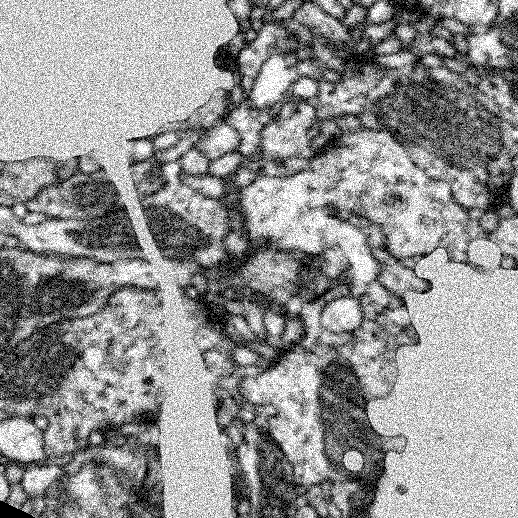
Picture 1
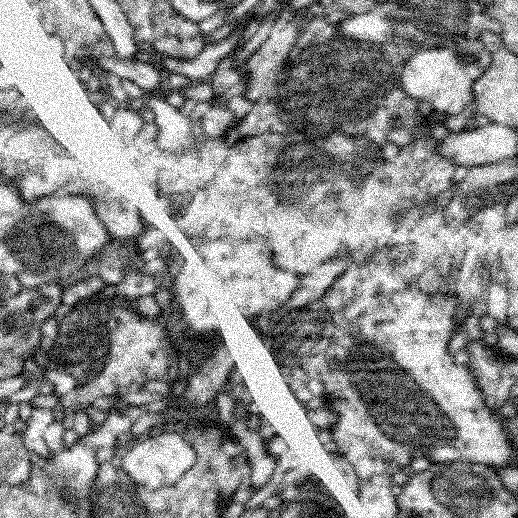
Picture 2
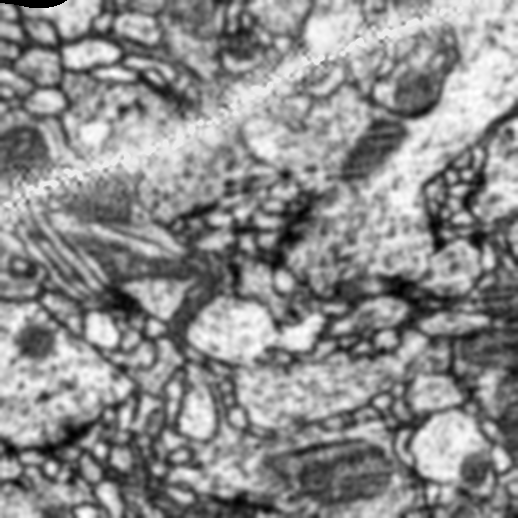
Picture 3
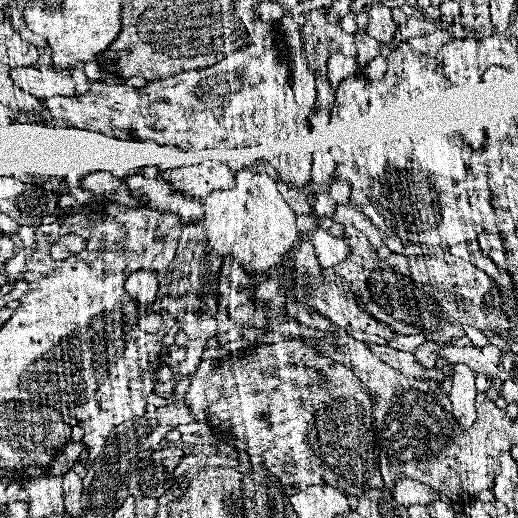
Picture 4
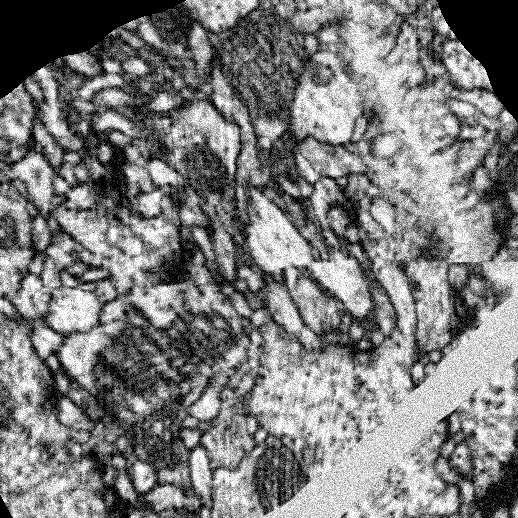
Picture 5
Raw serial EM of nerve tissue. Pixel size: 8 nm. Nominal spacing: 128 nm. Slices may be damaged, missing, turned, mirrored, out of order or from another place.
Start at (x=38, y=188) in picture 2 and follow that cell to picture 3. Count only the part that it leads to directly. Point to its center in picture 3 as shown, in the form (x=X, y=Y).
(x=354, y=478)

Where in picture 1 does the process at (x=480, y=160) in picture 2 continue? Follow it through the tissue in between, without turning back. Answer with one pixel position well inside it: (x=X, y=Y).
(x=512, y=236)

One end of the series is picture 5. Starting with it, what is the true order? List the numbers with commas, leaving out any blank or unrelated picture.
5, 3, 1, 4, 2

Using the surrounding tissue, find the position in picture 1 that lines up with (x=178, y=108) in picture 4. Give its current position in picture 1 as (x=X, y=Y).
(x=437, y=220)

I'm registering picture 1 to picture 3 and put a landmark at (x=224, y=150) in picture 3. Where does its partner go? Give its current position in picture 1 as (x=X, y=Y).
(x=219, y=371)

